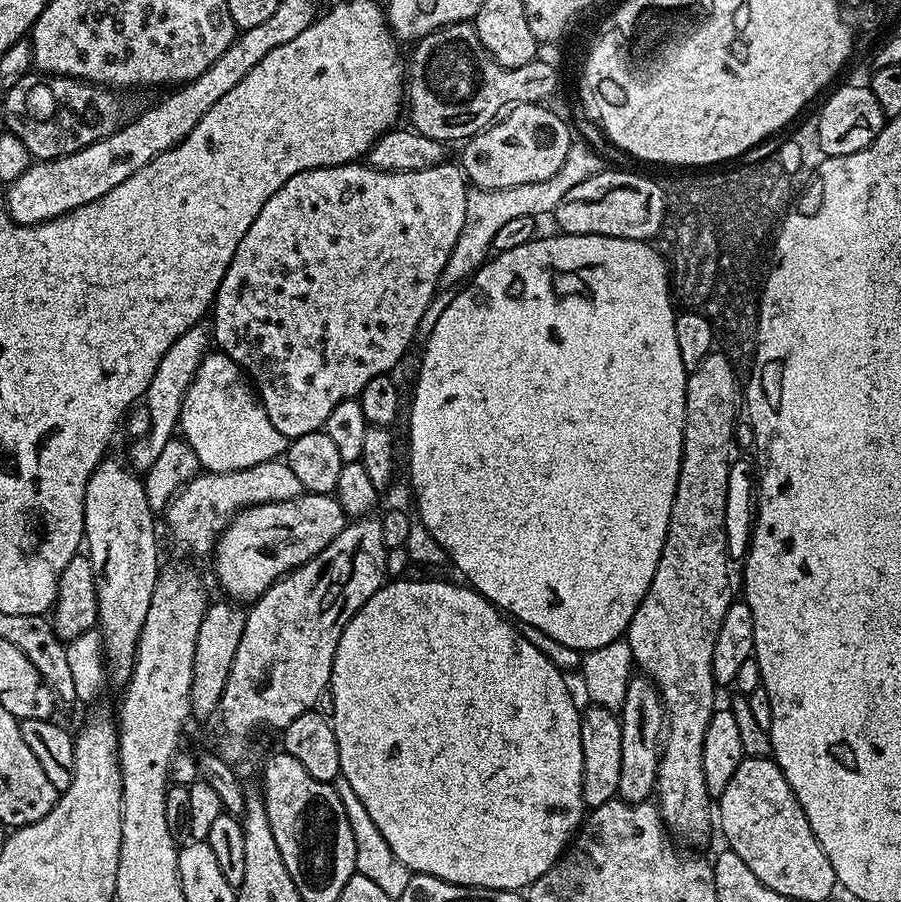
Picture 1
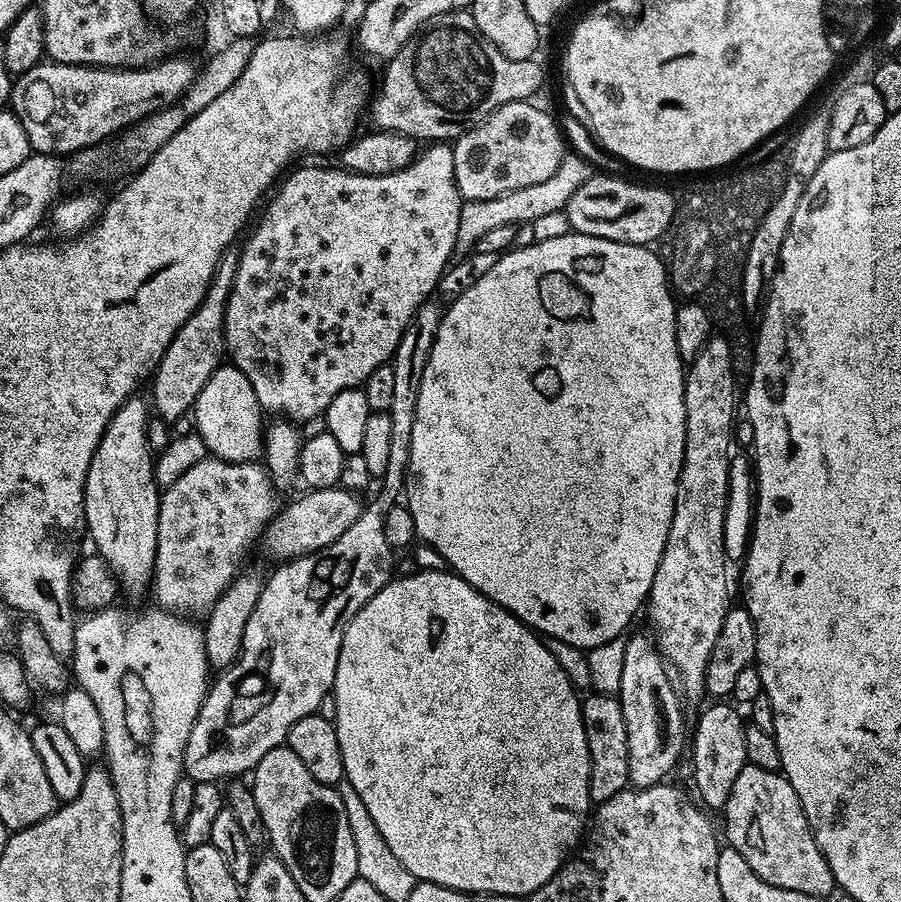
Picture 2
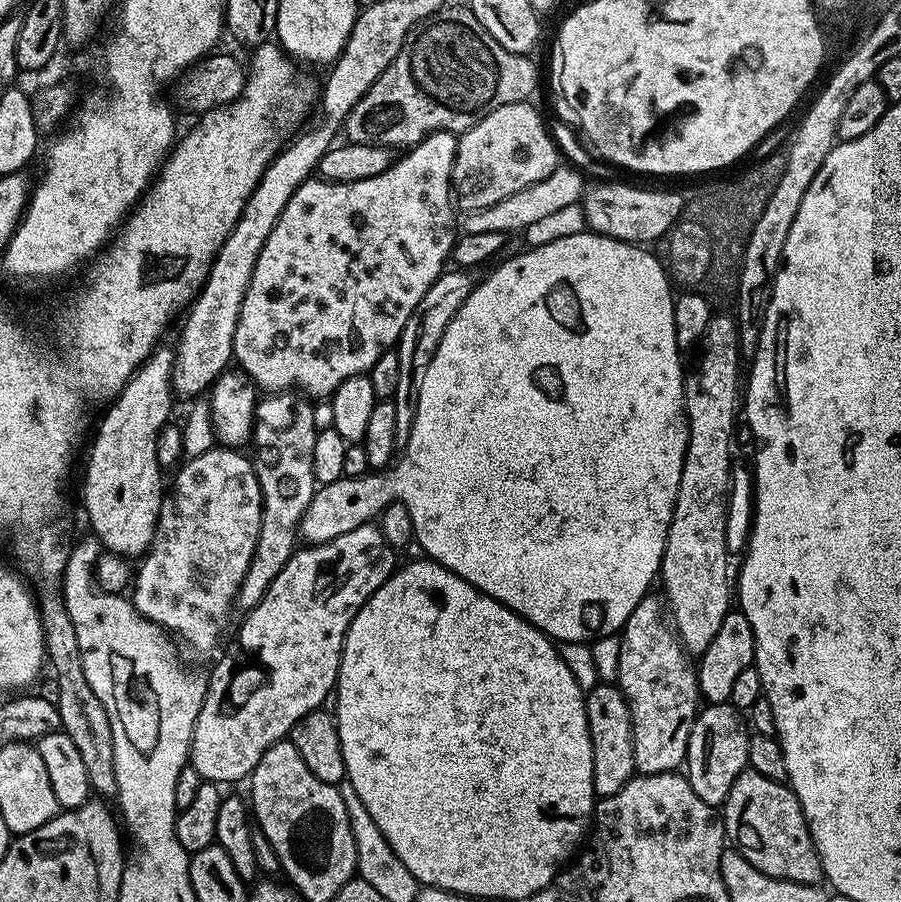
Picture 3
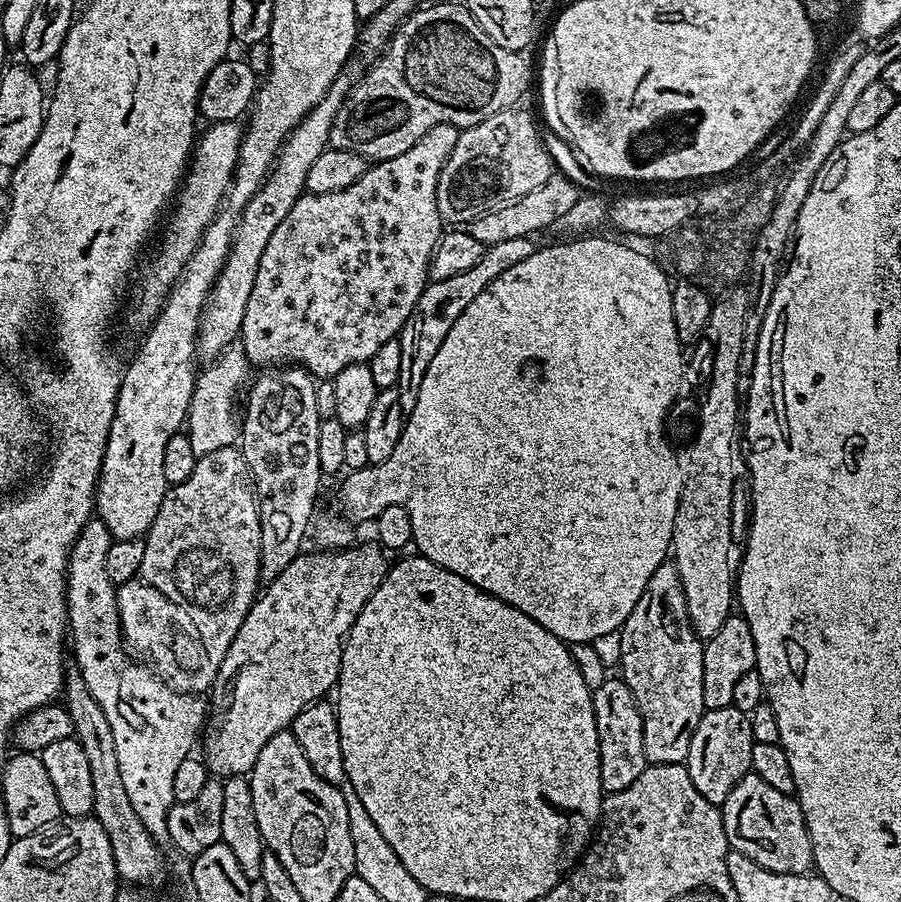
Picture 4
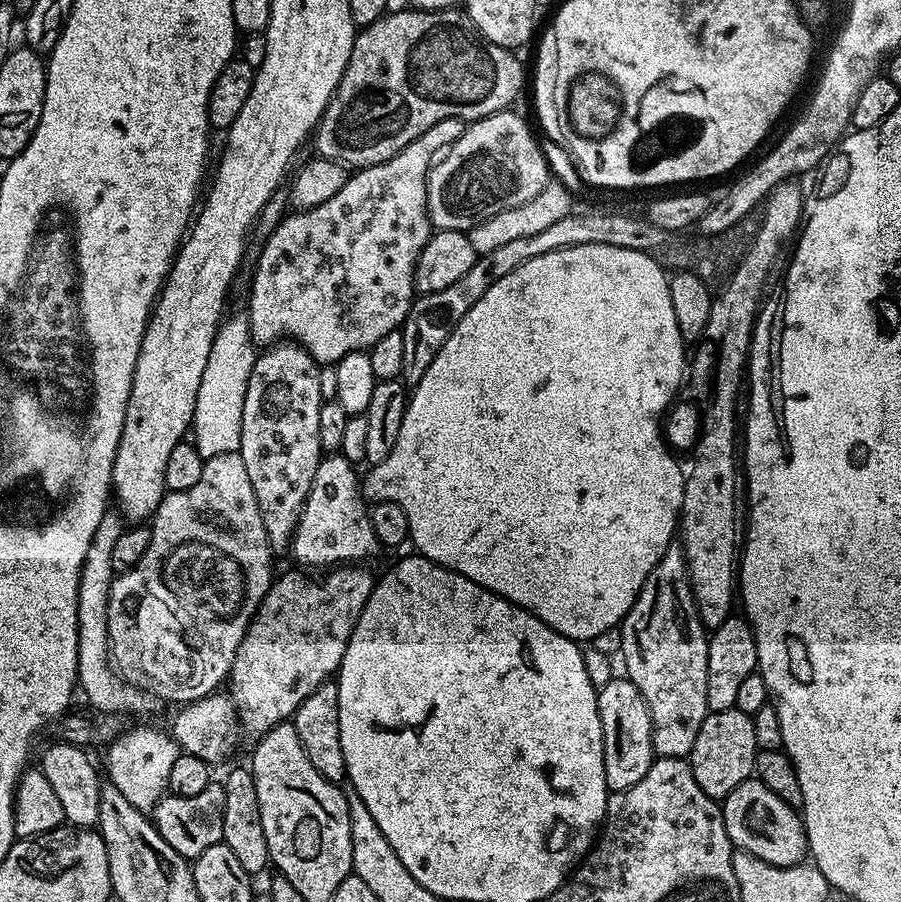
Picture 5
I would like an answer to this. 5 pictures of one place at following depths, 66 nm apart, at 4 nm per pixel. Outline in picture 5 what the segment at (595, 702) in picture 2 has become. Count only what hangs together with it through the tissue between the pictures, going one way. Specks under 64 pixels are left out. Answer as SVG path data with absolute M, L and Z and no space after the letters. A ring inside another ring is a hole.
M613 678L596 693L598 714L602 718L604 765L609 793L621 792L634 782L642 782L654 759L652 751L652 719L650 710L634 682L627 678Z

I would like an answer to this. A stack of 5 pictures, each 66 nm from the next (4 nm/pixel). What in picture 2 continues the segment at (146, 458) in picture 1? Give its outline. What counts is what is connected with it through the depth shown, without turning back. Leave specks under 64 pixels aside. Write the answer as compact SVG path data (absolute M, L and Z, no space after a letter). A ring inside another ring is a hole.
M232 250L220 259L218 270L206 290L206 298L202 298L199 306L192 310L190 318L186 318L183 326L176 331L170 346L162 354L160 364L151 377L150 404L155 415L165 422L180 420L191 413L198 394L202 394L202 386L210 382L210 374L220 367L225 359L224 308L228 305L239 262L239 255Z

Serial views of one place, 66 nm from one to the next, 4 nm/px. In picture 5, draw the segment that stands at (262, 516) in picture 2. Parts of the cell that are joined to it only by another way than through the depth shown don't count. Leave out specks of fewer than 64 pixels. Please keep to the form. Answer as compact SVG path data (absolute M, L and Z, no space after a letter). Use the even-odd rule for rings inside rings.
M231 452L230 454L218 454L218 458L210 458L204 462L202 468L202 475L200 480L194 486L190 486L190 490L178 490L177 492L165 491L162 502L156 507L155 516L151 517L150 527L152 529L152 537L150 538L150 546L146 546L146 554L142 554L142 558L129 570L129 572L119 573L113 579L110 590L108 591L108 646L110 653L110 663L118 673L121 680L131 684L133 688L140 689L145 694L153 692L156 696L161 696L164 700L173 700L173 705L183 706L191 704L193 700L201 700L204 696L211 696L213 692L221 687L220 683L229 679L232 671L232 663L238 654L238 646L242 646L242 638L246 634L246 630L252 624L252 619L256 617L256 611L260 609L260 604L264 600L268 589L272 587L274 579L274 571L272 572L272 556L274 556L274 549L270 546L268 535L266 534L266 526L262 522L262 510L258 510L258 498L254 498L254 486L250 486L250 474L246 474L246 465L243 464L239 452Z

